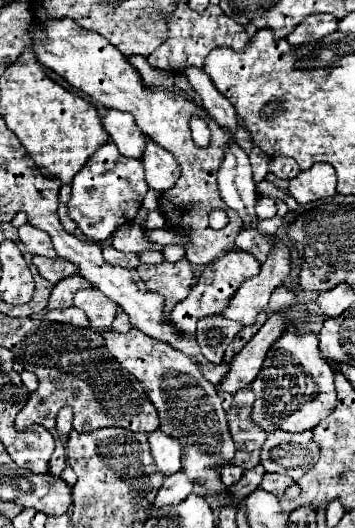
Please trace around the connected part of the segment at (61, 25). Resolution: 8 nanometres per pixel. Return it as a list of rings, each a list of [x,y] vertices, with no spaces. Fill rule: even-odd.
[[[53,19],[47,21],[47,43],[41,43],[33,39],[33,47],[37,51],[37,59],[53,69],[57,75],[61,75],[71,87],[83,91],[85,95],[93,97],[93,101],[101,103],[103,107],[109,109],[119,109],[127,111],[135,117],[137,127],[151,137],[157,145],[173,153],[173,157],[181,165],[181,177],[177,185],[169,191],[165,191],[159,199],[159,209],[163,211],[167,223],[171,229],[187,229],[191,231],[189,243],[185,245],[187,249],[187,261],[193,265],[207,265],[215,261],[221,253],[229,251],[235,245],[235,237],[243,227],[240,216],[225,203],[221,201],[221,195],[217,193],[217,169],[221,165],[221,157],[225,157],[225,145],[231,141],[237,141],[241,149],[247,153],[253,173],[255,183],[265,179],[268,173],[270,157],[251,141],[251,133],[245,127],[235,129],[235,133],[229,133],[227,129],[221,129],[207,113],[203,107],[187,101],[185,97],[171,93],[171,91],[153,91],[147,89],[141,83],[141,77],[137,69],[119,53],[117,47],[113,47],[105,37],[81,29],[73,19]],[[193,115],[203,117],[211,129],[211,143],[207,147],[197,147],[191,139],[191,129],[189,129],[189,119]],[[213,209],[225,209],[229,213],[229,225],[221,231],[215,231],[207,227],[207,217]]]

